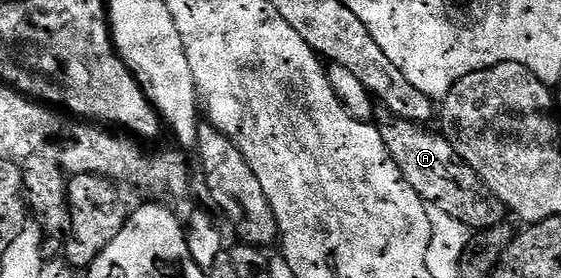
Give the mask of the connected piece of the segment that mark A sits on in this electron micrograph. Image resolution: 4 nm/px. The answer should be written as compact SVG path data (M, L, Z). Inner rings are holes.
M384 108L376 111L375 122L383 136L383 144L387 144L387 152L391 152L399 172L403 172L407 184L411 184L411 188L415 188L415 192L419 192L428 205L443 208L447 216L455 216L459 224L469 227L473 232L502 225L506 221L505 205L458 156L444 133L432 134L422 123L405 122L393 117Z

